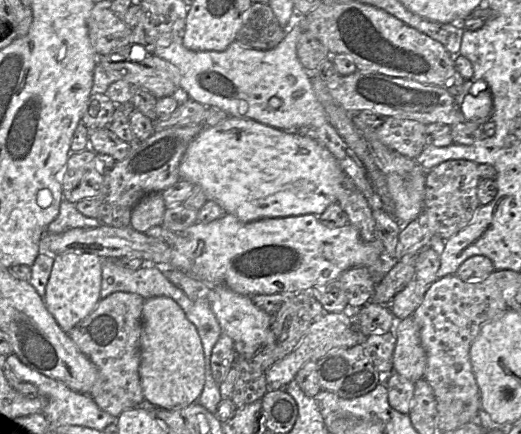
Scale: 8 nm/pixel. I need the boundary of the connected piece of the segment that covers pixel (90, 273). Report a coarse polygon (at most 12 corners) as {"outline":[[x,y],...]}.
{"outline":[[55,256],[44,297],[64,332],[101,299],[103,258]]}

